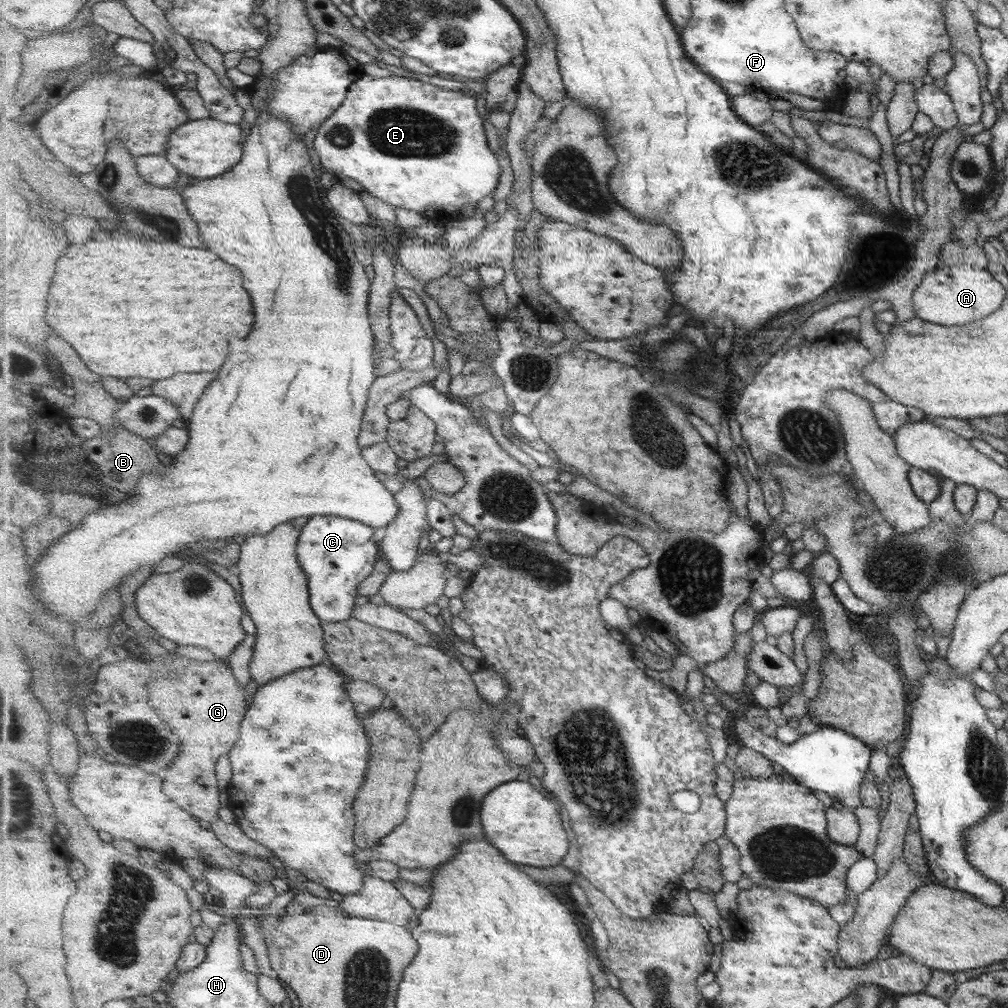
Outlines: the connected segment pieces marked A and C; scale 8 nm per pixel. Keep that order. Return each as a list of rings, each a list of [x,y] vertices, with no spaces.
[[[970,263],[925,272],[921,283],[913,291],[912,307],[917,319],[943,327],[961,327],[977,322],[999,309],[1005,298],[1005,288],[984,269]]]
[[[317,515],[309,518],[303,525],[301,536],[299,536],[297,554],[299,554],[300,565],[304,567],[305,574],[308,574],[310,602],[313,610],[323,623],[343,622],[353,618],[360,584],[373,574],[377,561],[383,559],[380,543],[375,540],[375,529],[372,526],[361,521],[333,515]]]

